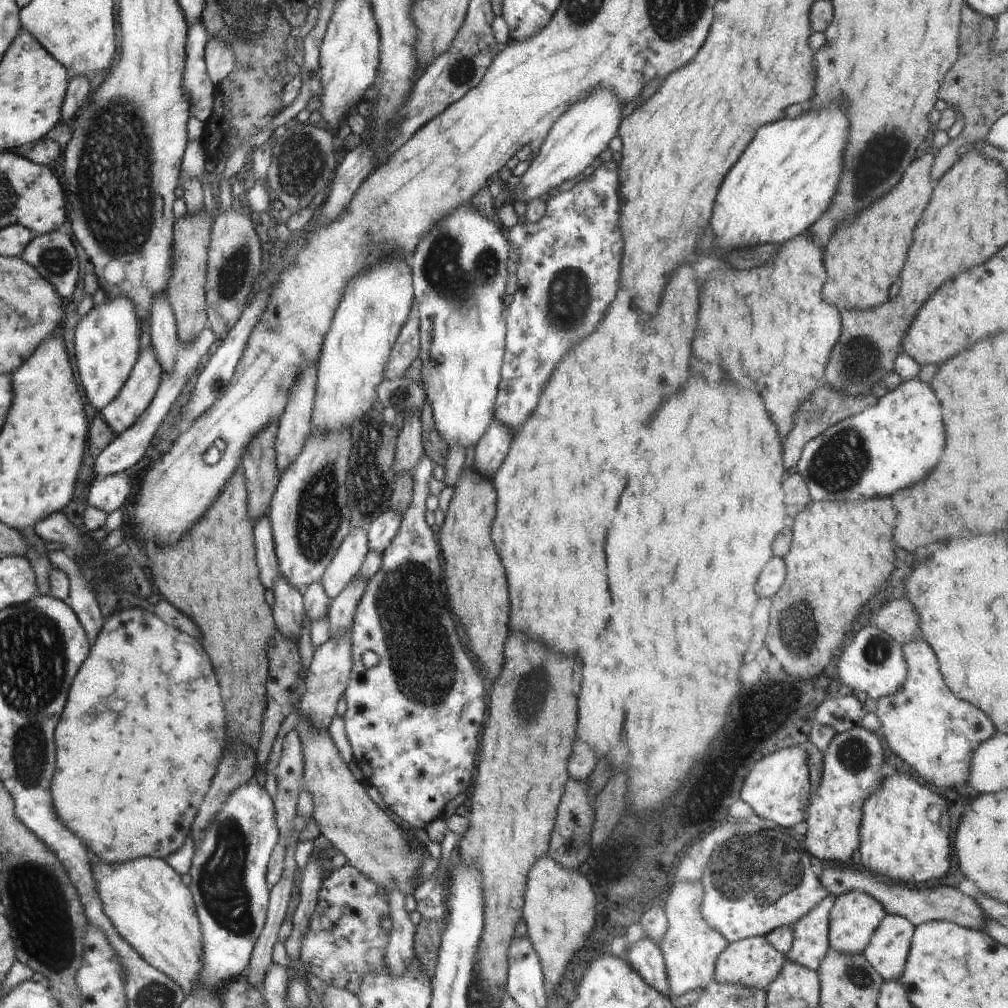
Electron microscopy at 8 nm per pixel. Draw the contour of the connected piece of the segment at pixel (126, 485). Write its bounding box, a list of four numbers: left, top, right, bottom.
[88,474,131,513]

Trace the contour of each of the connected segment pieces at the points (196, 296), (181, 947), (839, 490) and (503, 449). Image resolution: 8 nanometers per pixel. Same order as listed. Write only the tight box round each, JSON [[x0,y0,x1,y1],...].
[[167,212,212,345],[92,857,204,997],[796,377,946,502],[472,418,513,480]]

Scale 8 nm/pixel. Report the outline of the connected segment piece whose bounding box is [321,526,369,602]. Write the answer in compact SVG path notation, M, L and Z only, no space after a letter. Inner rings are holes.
M352 526L321 579L330 602L358 576L368 552L366 528Z

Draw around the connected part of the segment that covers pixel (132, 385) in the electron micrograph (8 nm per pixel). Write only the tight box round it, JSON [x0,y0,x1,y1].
[102,346,163,437]

